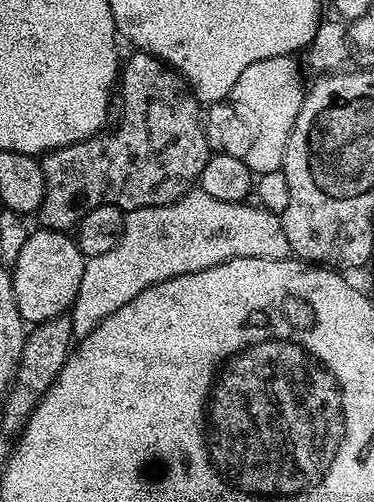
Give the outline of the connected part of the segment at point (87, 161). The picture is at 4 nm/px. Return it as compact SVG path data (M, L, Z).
M136 50L135 55L126 56L125 62L121 67L121 91L123 87L123 116L119 119L119 124L110 131L104 130L97 135L90 135L87 139L81 140L80 143L71 143L67 147L59 147L56 151L48 151L42 156L43 165L43 200L37 212L37 219L40 219L42 226L49 231L66 231L78 228L79 222L88 215L93 209L97 209L101 205L113 205L120 207L124 213L133 209L141 209L142 207L156 207L157 205L165 205L177 201L188 191L192 190L193 184L198 180L201 169L205 169L207 160L211 158L213 152L208 147L206 133L204 131L204 120L201 118L201 104L195 98L188 82L173 67L162 63L156 55L146 55L141 50Z

